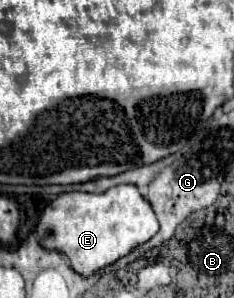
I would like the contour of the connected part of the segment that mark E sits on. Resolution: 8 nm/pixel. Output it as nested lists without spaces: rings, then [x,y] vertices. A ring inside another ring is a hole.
[[[117,185],[107,193],[63,193],[51,201],[35,227],[39,245],[47,251],[59,251],[69,257],[73,271],[89,277],[129,255],[137,245],[149,241],[159,231],[151,205],[141,197],[135,185]]]

